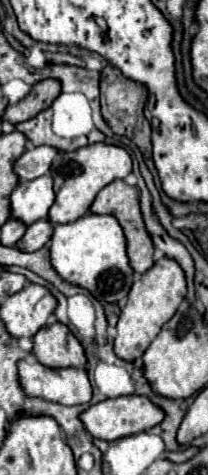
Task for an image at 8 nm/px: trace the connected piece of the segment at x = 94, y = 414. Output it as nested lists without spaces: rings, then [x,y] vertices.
[[[132,394],[132,396],[120,396],[120,398],[106,398],[98,404],[92,404],[78,418],[84,424],[86,432],[90,432],[94,438],[114,442],[118,438],[150,430],[152,426],[160,424],[160,420],[164,420],[164,412],[160,408],[156,408],[148,398]]]

